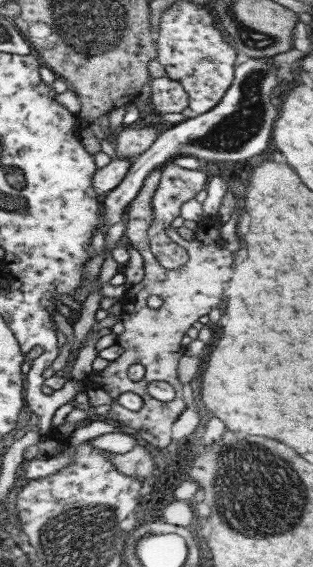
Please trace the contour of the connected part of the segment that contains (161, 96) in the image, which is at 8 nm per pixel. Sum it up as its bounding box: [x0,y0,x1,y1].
[150,76,191,114]

